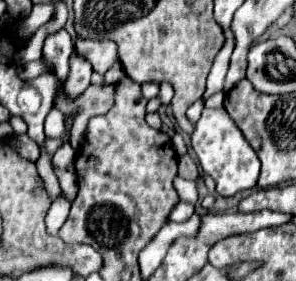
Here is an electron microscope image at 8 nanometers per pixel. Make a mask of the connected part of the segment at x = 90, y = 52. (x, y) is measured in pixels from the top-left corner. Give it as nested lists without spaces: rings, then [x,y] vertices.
[[[77,35],[75,49],[83,57],[87,57],[89,63],[93,65],[93,71],[97,71],[101,75],[117,61],[117,46],[111,40],[83,39]]]

